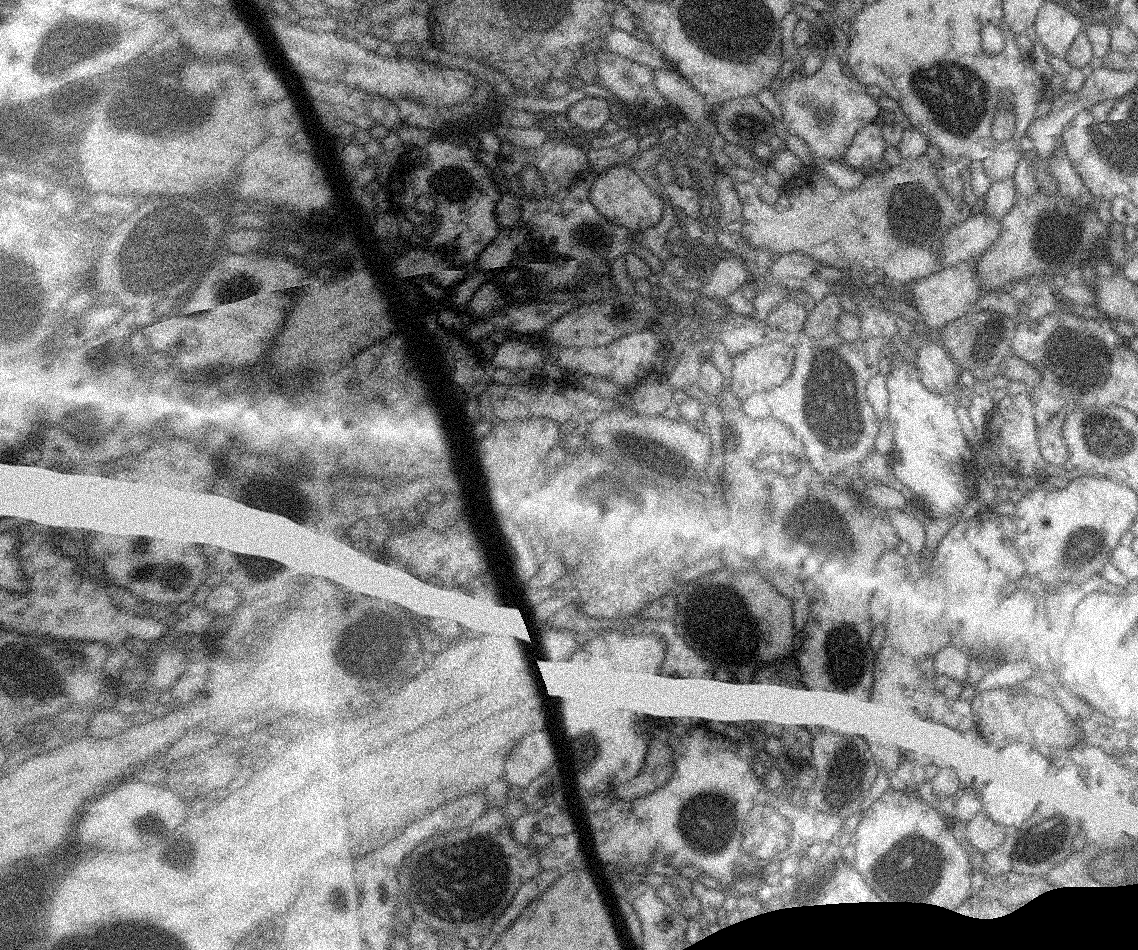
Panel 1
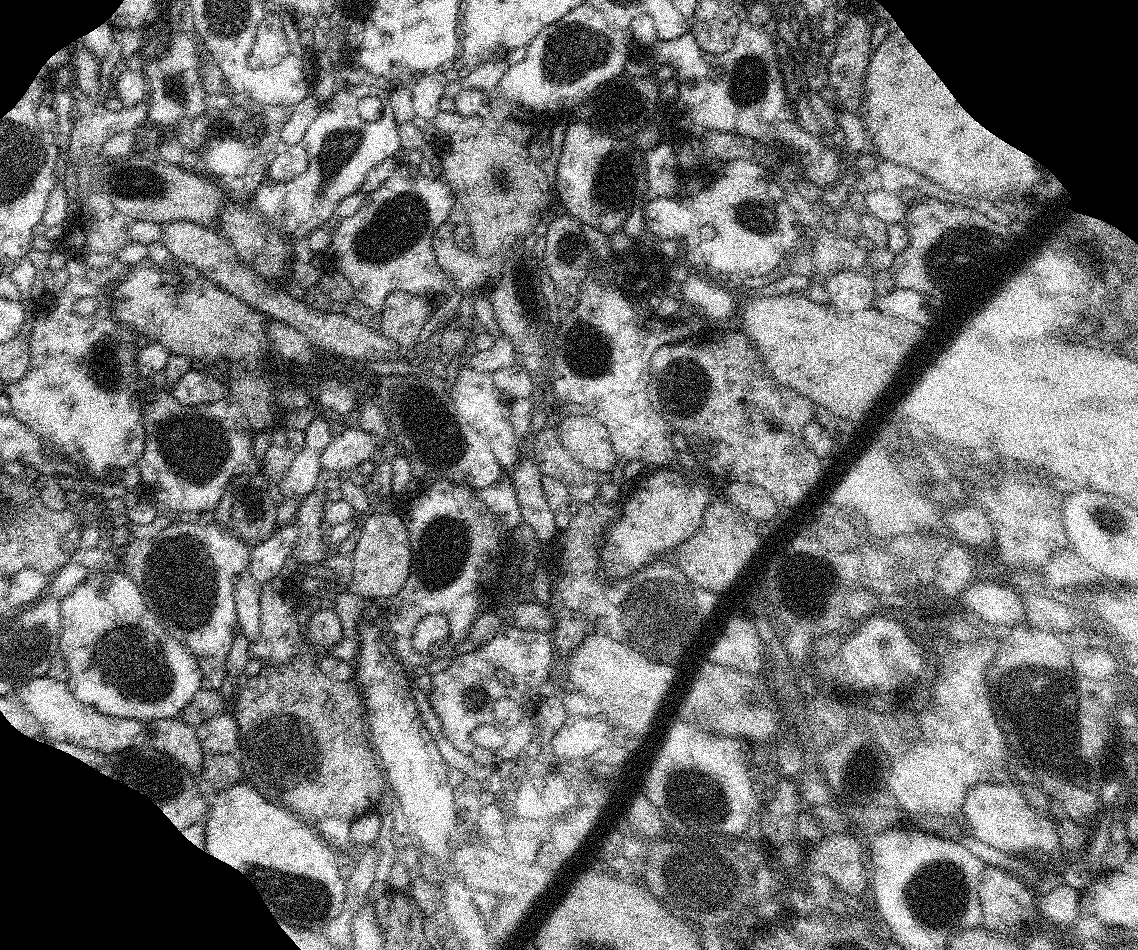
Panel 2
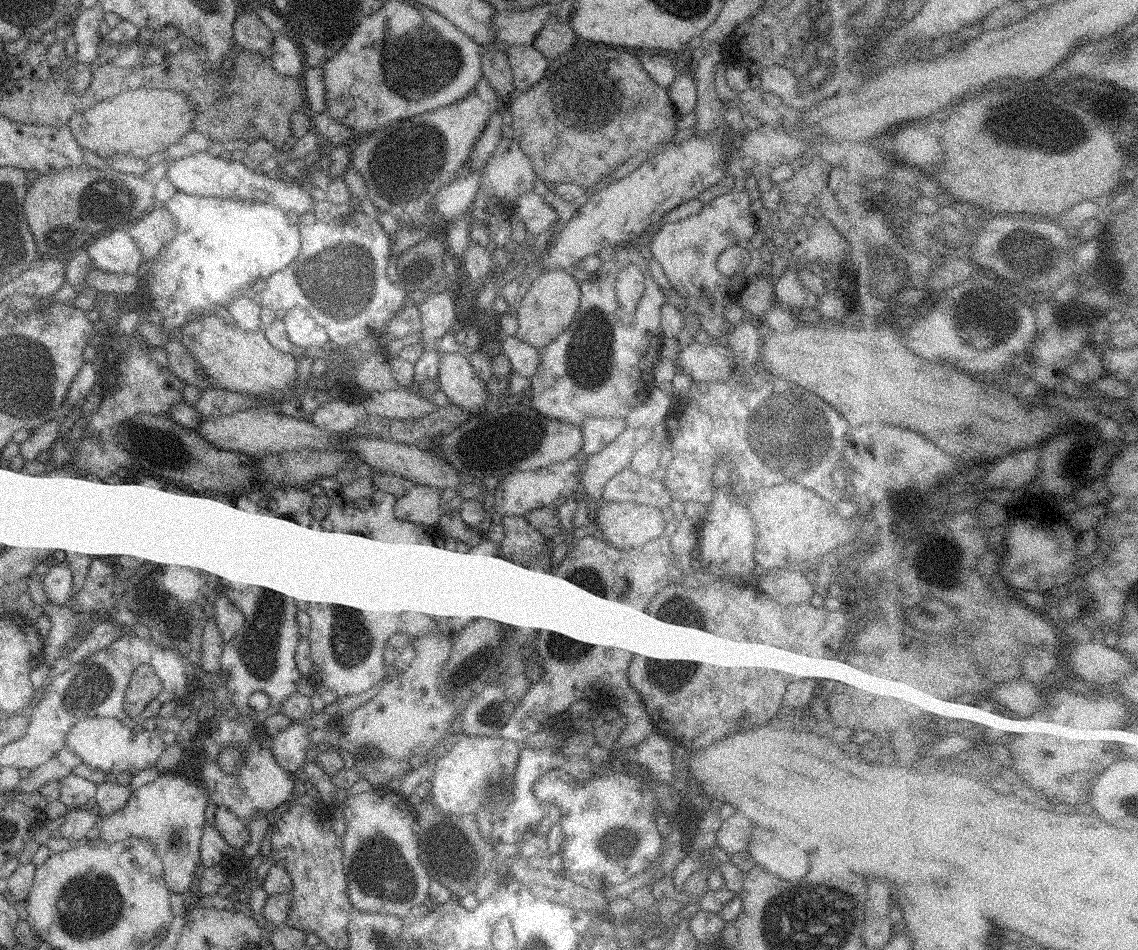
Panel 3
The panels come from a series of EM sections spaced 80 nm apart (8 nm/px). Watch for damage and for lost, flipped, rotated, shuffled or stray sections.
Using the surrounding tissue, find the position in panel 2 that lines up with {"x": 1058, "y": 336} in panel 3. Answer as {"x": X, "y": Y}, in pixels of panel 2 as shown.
{"x": 774, "y": 836}

